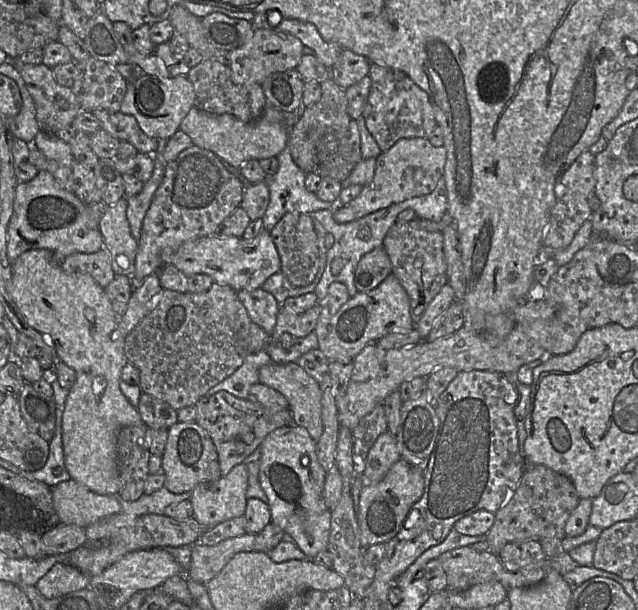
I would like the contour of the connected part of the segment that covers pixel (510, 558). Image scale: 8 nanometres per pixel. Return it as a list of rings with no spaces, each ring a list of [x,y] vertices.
[[[534,540],[508,543],[501,549],[498,556],[509,572],[534,566],[546,558],[540,542]]]

